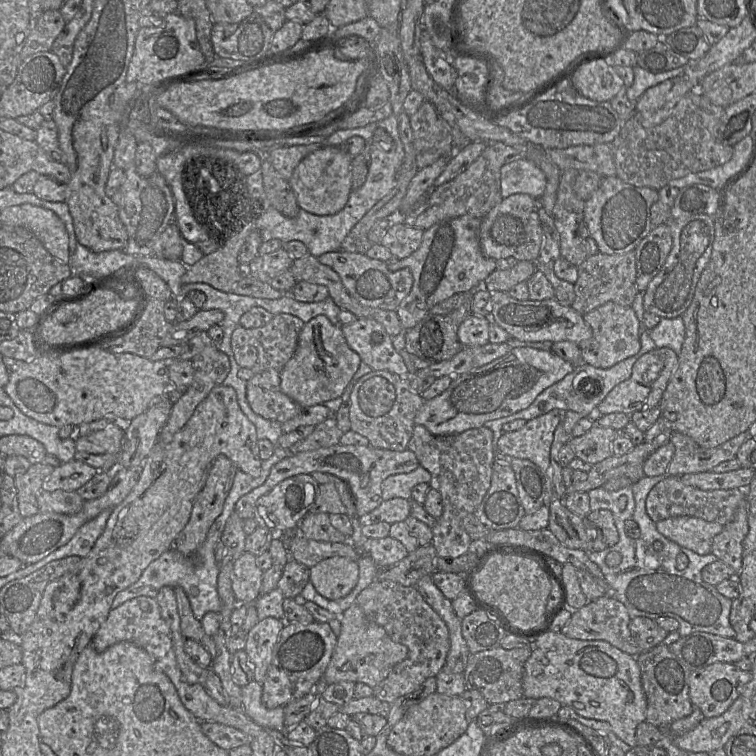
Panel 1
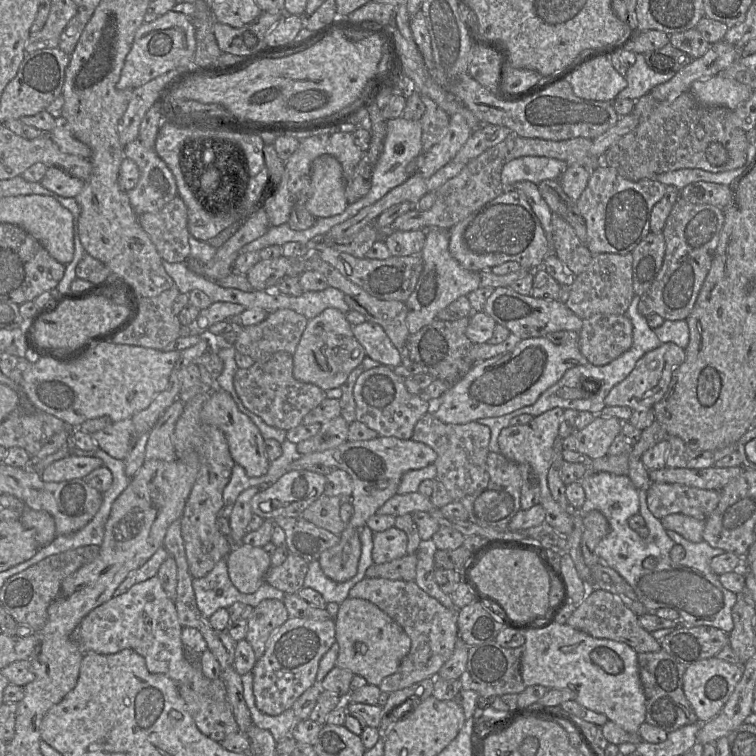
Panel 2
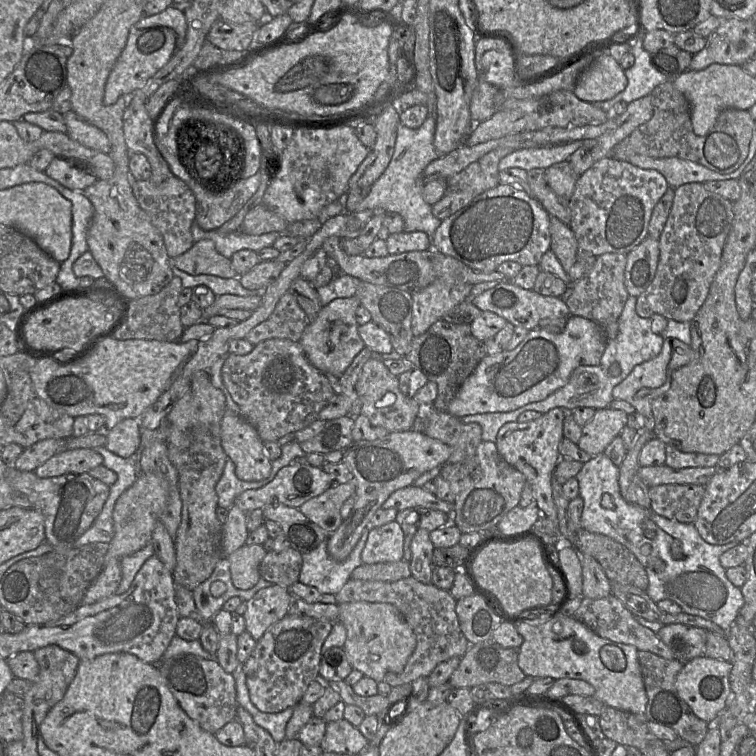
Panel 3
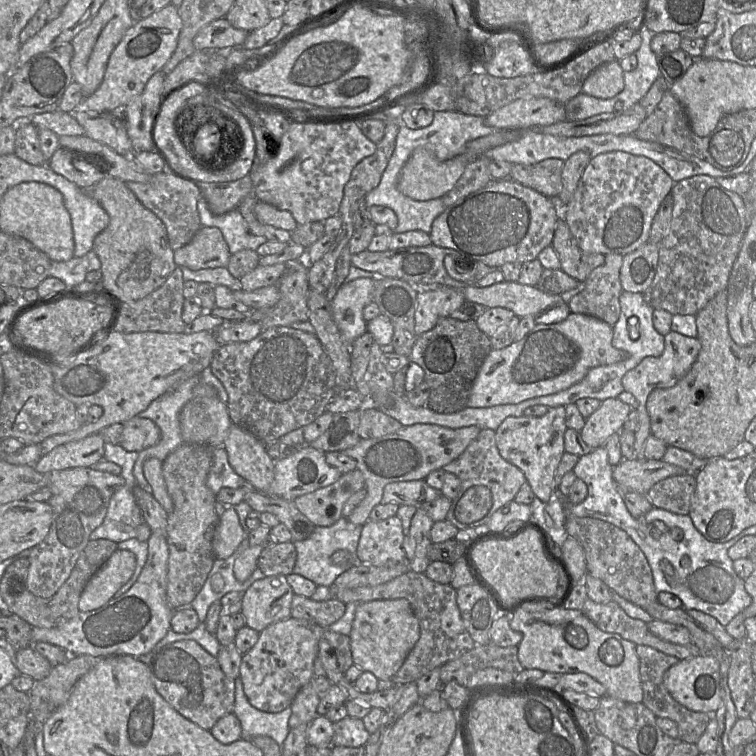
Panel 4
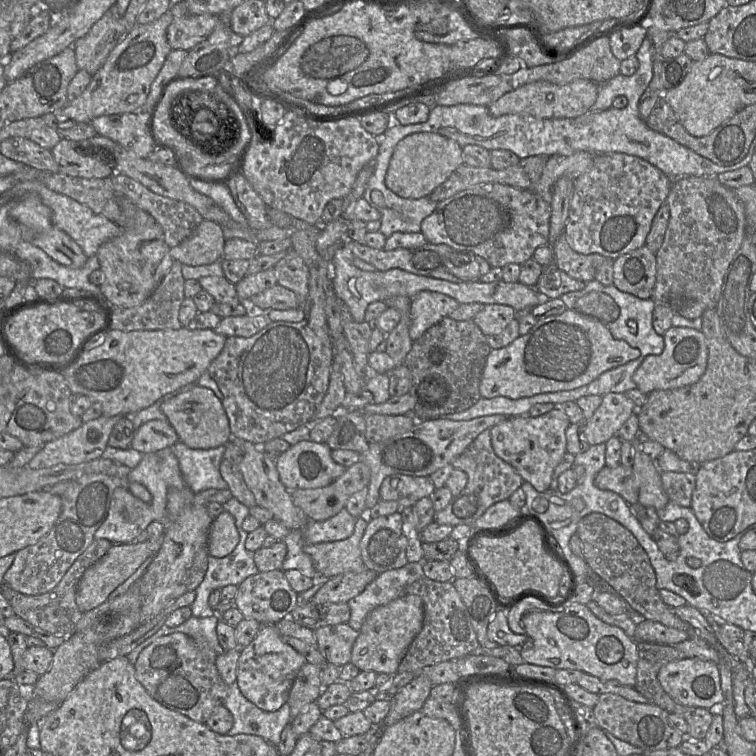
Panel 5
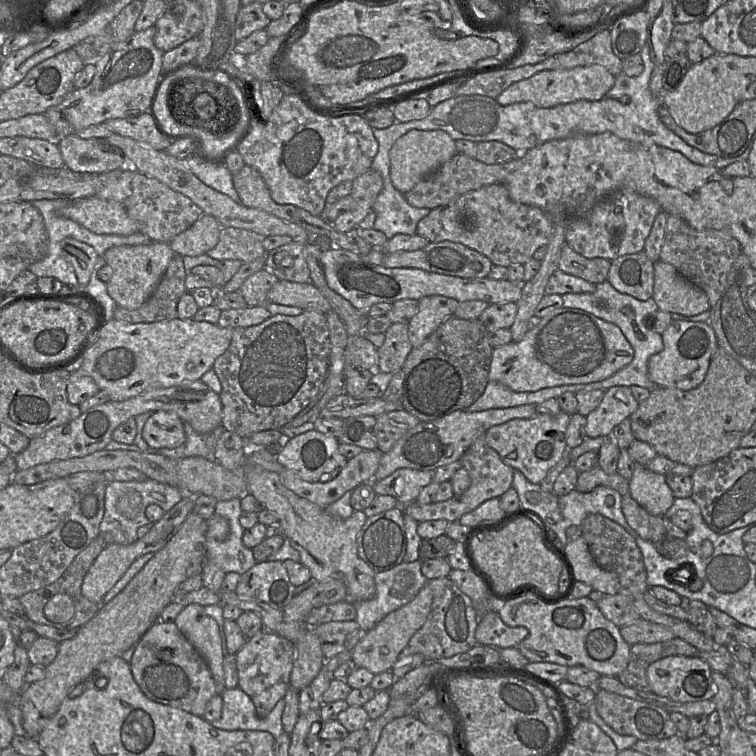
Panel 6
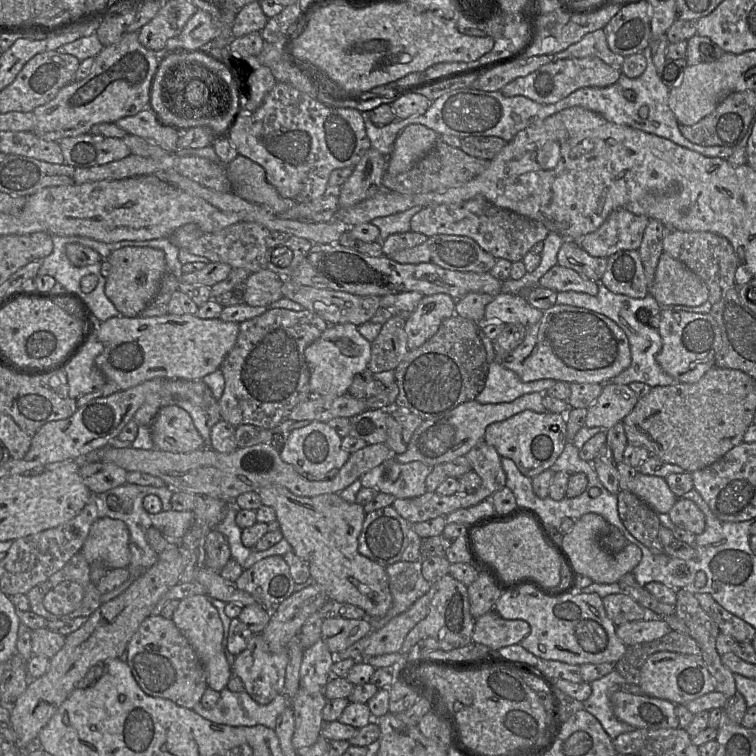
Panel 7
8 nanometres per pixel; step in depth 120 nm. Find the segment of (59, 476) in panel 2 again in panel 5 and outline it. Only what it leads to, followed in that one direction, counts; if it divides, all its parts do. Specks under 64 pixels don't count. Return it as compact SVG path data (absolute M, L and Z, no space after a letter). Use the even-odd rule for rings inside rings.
M102 415L83 422L77 429L45 443L27 466L42 469L57 464L79 464L102 457L113 427L123 417Z

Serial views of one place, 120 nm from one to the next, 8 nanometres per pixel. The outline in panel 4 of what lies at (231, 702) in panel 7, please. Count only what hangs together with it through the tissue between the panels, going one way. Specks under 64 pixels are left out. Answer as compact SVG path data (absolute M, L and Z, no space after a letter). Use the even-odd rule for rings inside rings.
M240 677L234 682L235 702L233 713L241 723L242 738L252 739L257 736L267 736L282 746L290 730L291 707L287 707L278 713L260 711L249 703Z

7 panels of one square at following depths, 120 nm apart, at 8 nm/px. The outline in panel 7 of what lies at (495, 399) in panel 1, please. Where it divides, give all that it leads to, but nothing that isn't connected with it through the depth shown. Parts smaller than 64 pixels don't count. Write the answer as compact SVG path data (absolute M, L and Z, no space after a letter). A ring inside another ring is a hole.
M555 304L543 311L538 322L526 328L524 340L519 346L507 356L499 356L496 361L513 371L523 382L554 379L568 383L599 383L603 387L629 367L631 353L626 334L607 316L585 308Z

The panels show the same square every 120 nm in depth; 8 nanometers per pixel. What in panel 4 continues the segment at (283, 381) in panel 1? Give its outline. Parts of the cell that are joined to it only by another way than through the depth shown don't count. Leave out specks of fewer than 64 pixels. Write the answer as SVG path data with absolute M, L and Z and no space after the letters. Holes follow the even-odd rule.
M365 277L344 282L330 302L334 322L348 345L367 332L363 310L372 302L374 284L374 278Z

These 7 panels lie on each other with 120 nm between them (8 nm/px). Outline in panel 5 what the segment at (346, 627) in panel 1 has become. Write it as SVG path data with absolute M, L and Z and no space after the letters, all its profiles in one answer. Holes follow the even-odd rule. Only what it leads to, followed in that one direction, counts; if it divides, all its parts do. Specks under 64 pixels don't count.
M404 595L372 610L365 618L352 647L351 663L360 671L393 676L414 638L421 631L424 604L417 595Z

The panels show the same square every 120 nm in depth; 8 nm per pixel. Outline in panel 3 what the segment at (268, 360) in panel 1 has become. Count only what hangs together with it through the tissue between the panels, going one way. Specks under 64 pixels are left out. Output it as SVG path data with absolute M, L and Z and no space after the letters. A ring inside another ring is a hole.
M288 290L280 298L269 318L254 327L245 338L254 346L268 339L299 342L311 321L295 296Z

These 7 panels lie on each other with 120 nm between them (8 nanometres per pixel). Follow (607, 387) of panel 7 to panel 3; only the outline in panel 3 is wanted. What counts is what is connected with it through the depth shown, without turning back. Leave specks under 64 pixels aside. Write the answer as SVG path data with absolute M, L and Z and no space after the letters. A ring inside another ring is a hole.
M611 407L597 409L593 418L582 426L577 445L592 457L603 454L613 439L620 435L627 418L628 414L622 410Z

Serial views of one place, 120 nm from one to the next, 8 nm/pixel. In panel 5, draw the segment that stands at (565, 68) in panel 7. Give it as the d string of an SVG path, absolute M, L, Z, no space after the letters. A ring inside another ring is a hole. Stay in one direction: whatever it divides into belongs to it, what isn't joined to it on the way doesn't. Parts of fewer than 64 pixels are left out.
M577 79L566 85L556 85L547 81L525 84L508 92L488 106L492 117L507 114L527 114L537 118L557 119L576 118L586 114L594 105L599 92L599 85L587 79Z

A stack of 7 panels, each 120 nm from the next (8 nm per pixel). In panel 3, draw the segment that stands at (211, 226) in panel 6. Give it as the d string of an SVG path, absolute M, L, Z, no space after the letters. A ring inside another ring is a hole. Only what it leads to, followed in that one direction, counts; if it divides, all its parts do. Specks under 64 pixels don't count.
M210 239L194 242L185 253L172 258L172 266L190 275L214 275L221 278L238 277L231 260L222 256Z

